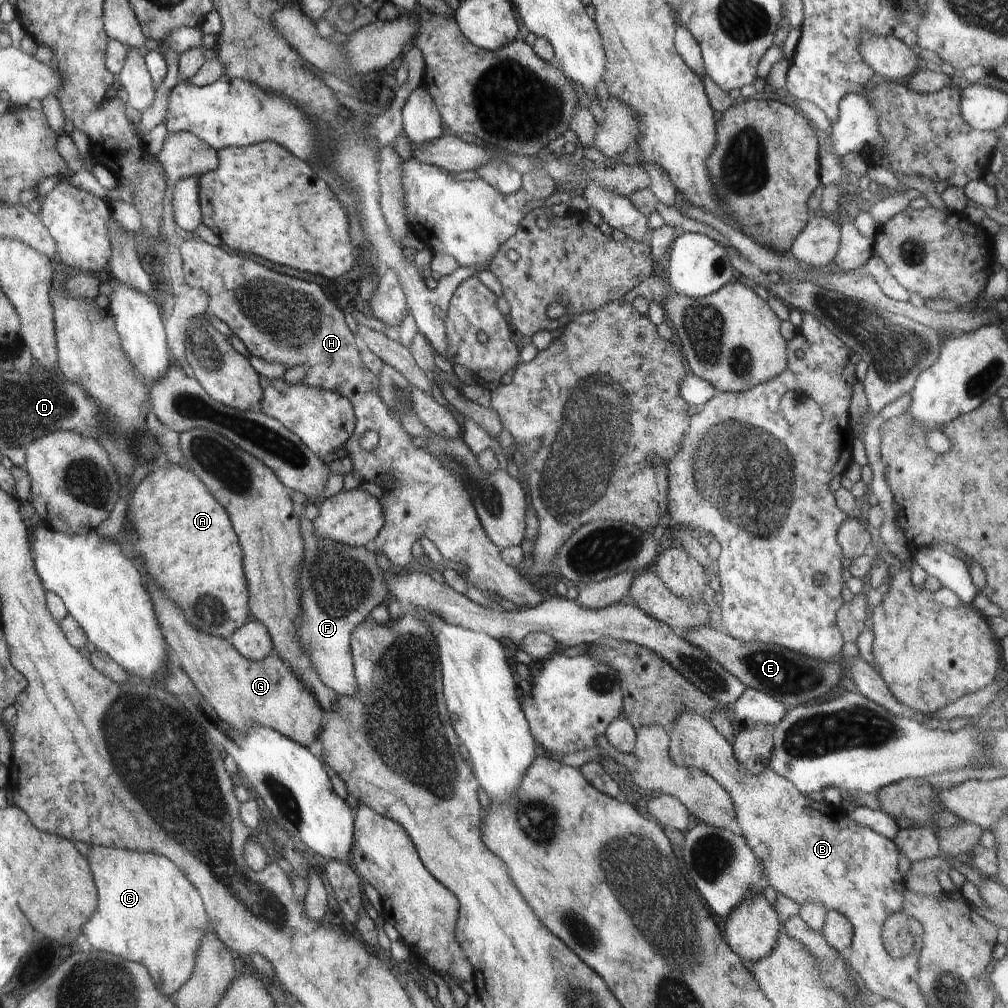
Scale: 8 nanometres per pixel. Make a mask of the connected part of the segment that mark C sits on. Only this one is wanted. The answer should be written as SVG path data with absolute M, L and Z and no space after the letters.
M94 846L88 860L92 860L92 872L96 872L96 888L100 888L100 912L92 916L92 924L84 928L84 936L98 950L144 964L148 972L152 972L156 988L160 988L160 992L166 996L172 996L190 979L198 948L202 944L202 934L206 930L212 931L212 926L208 928L210 918L207 910L204 910L206 905L199 890L164 856Z

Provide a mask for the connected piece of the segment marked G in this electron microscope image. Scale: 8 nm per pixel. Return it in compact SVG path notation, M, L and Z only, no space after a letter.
M152 586L152 592L156 592L150 596L156 596L152 598L152 604L155 604L156 618L159 620L160 628L163 629L164 640L168 644L168 656L181 666L184 673L194 682L195 688L214 706L215 712L227 724L236 726L240 732L246 732L248 728L254 728L254 726L266 726L304 747L316 741L324 723L325 713L322 706L318 704L318 700L314 698L314 694L300 682L300 678L280 658L280 654L274 652L267 659L247 660L228 640L197 630L190 622L186 622L182 612L168 598L164 598L160 590L154 590L154 586Z

